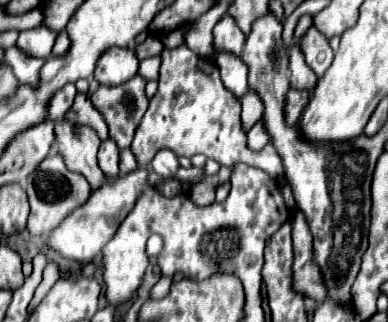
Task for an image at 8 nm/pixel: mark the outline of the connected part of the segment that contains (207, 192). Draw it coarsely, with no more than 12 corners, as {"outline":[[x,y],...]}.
{"outline":[[230,168],[204,176],[192,186],[190,198],[198,206],[214,202],[216,188],[230,178]]}

